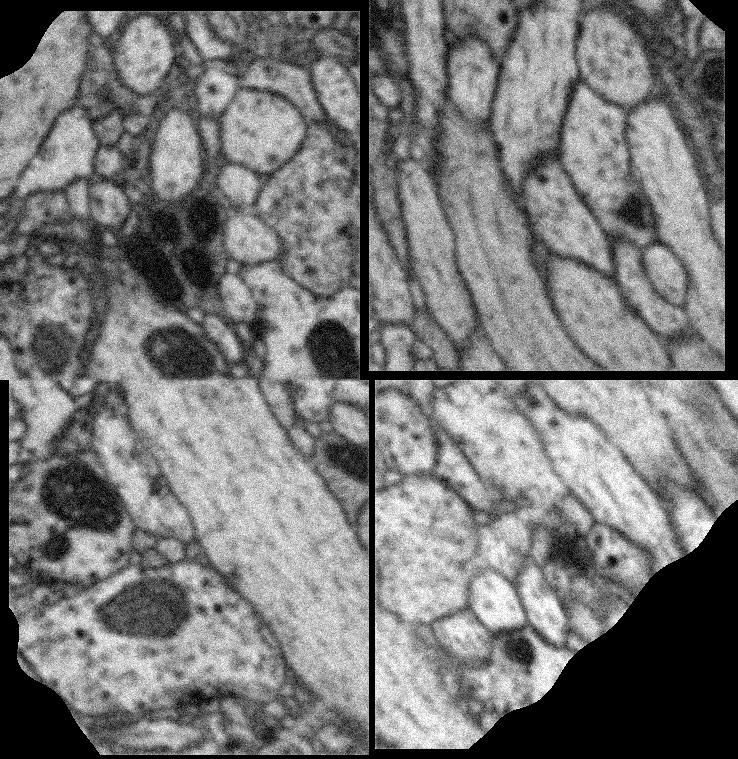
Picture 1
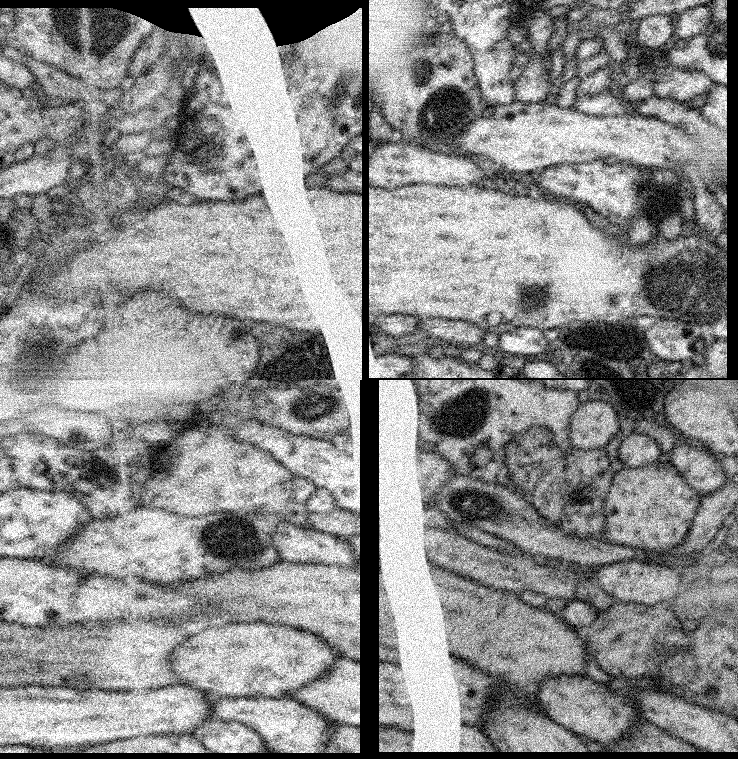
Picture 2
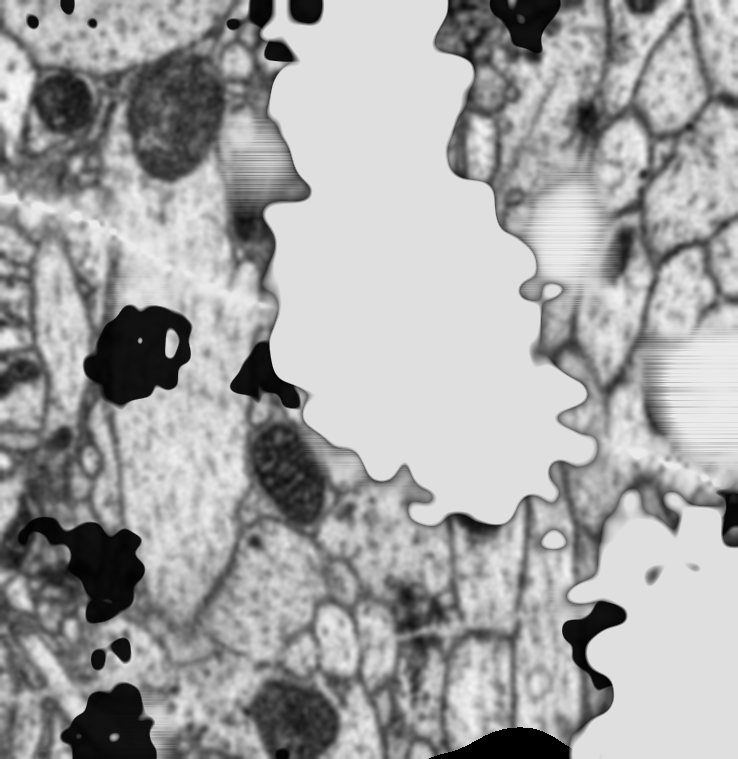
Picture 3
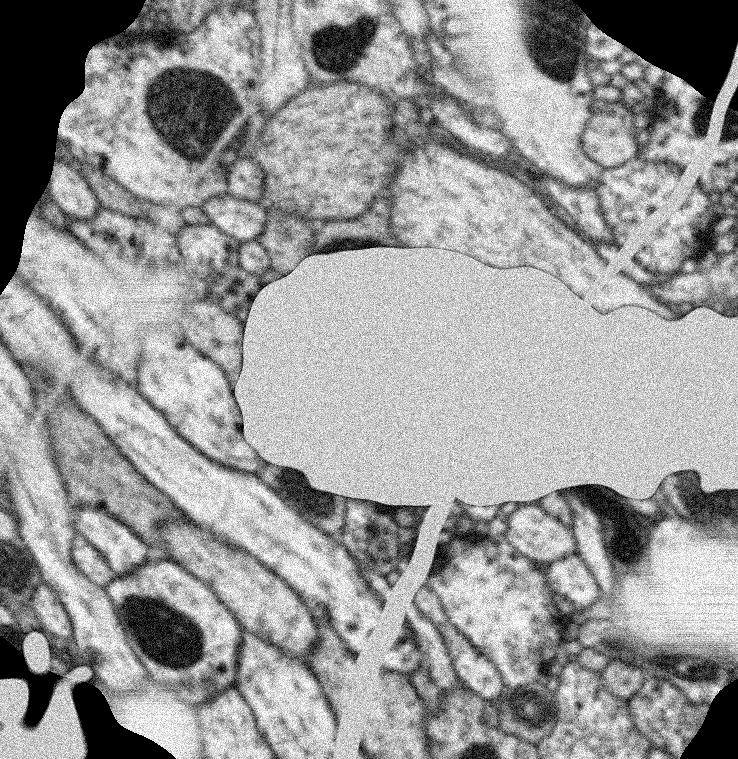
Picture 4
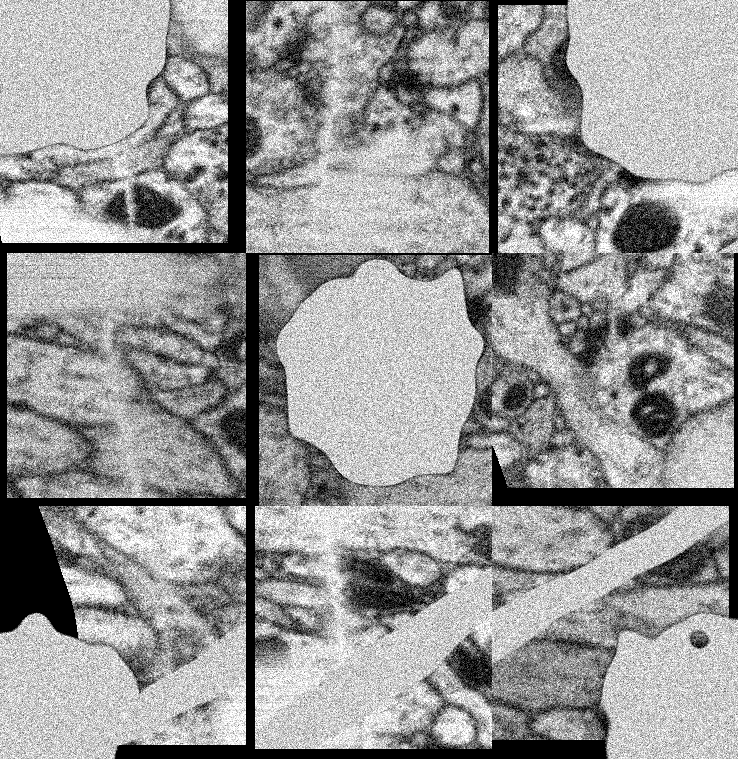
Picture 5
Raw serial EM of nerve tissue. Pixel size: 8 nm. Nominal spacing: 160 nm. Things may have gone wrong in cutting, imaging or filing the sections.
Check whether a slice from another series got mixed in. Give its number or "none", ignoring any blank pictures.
none

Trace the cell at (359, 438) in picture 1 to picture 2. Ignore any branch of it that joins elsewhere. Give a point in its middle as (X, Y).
(388, 367)

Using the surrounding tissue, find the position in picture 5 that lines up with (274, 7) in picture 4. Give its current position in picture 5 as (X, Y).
(586, 422)

